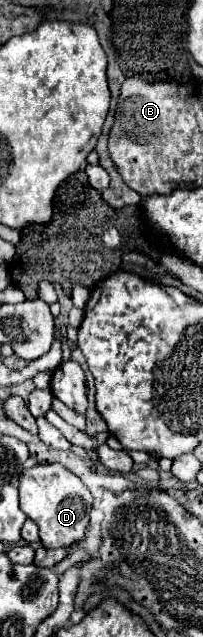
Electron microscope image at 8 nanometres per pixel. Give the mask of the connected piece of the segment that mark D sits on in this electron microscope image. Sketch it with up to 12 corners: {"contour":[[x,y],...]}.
{"contour":[[63,465],[25,469],[23,513],[43,547],[83,539],[93,497]]}

